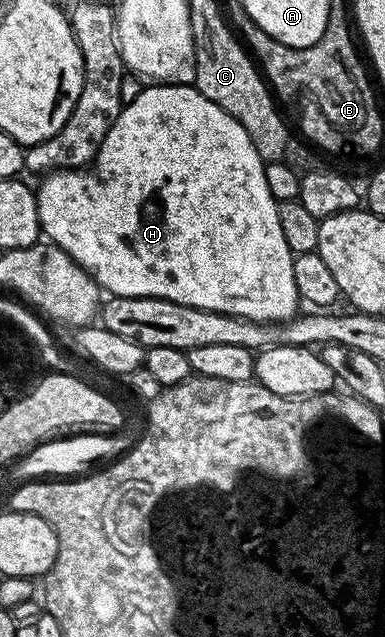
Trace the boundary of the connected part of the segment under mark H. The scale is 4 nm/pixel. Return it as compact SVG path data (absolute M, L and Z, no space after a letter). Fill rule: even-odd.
M155 82L144 87L133 102L123 105L117 122L113 122L109 134L105 134L105 142L101 142L101 150L97 150L95 161L88 168L65 168L61 172L46 173L40 180L43 181L37 187L35 201L42 235L78 262L104 293L125 298L165 298L169 302L201 310L240 316L258 324L279 324L296 315L298 308L295 307L300 307L301 301L297 285L293 282L295 256L289 250L289 242L285 242L281 221L277 219L279 205L273 194L269 194L269 186L265 182L265 161L257 154L245 126L221 110L217 102L209 102L209 98L192 85Z

